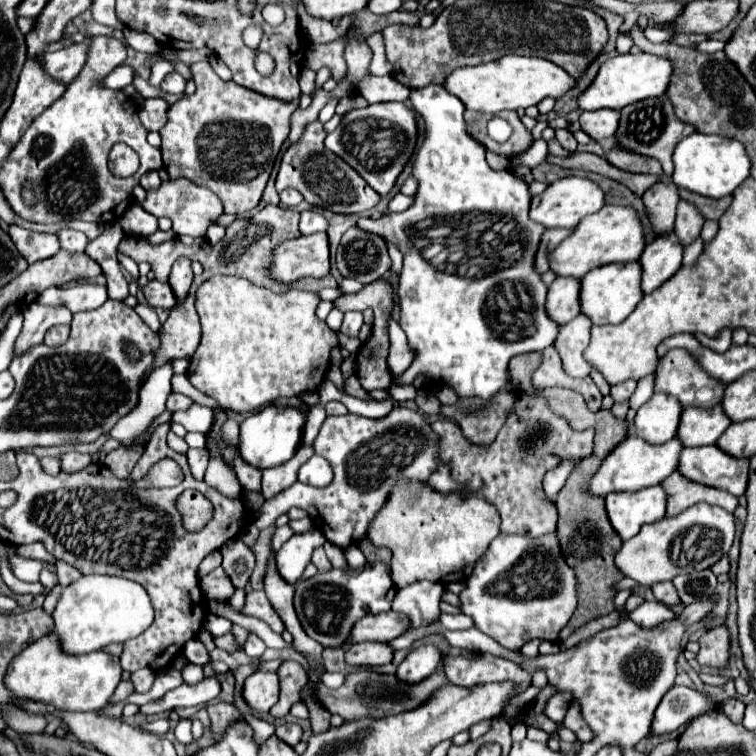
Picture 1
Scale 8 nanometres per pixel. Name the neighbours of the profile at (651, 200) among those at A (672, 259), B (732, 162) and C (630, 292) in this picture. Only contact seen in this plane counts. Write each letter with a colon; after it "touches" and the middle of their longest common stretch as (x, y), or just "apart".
A: touches (664, 233)
B: touches (674, 183)
C: apart

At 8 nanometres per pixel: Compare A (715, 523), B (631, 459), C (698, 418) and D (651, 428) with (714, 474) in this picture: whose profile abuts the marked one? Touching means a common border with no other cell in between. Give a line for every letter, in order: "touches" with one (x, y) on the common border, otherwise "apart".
A: apart
B: touches (679, 458)
C: touches (699, 446)
D: apart

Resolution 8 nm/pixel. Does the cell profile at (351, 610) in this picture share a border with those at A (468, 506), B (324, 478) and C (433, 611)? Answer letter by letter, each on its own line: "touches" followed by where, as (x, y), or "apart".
A: touches (391, 577)
B: apart
C: touches (393, 598)

